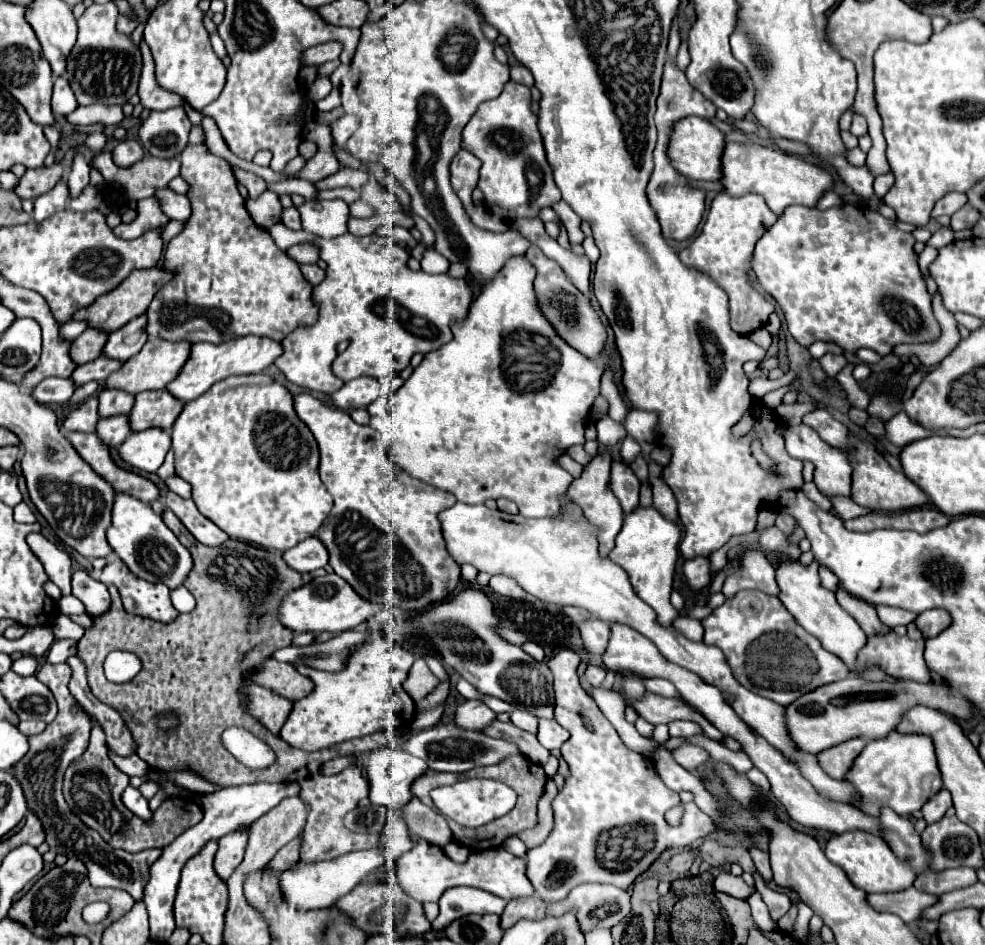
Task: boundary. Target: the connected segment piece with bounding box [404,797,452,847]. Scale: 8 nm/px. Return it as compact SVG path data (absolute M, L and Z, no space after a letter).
M414 797L406 805L404 813L406 813L406 821L408 821L410 831L420 835L428 843L444 847L446 843L452 841L452 833L450 833L450 827L446 823L446 819L440 813L436 813L434 809L422 805L420 799Z

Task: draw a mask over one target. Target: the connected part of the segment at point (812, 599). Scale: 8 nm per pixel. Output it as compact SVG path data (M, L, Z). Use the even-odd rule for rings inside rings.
M780 559L778 567L776 567L776 583L778 583L778 599L782 601L782 605L792 613L792 617L816 639L822 641L822 647L826 651L832 651L834 655L838 655L852 671L856 671L856 657L858 651L864 647L866 643L866 635L862 631L862 627L838 605L836 595L832 591L828 591L826 587L822 587L820 577L818 577L818 563L810 563L810 565L802 565L800 561L794 559Z

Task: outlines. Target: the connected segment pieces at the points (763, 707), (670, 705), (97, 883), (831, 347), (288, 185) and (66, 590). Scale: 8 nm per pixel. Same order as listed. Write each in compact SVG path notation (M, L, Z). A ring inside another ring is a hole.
M562 497L562 513L550 519L526 519L522 515L490 511L486 505L456 503L454 507L440 513L440 521L446 547L458 565L470 563L478 571L486 571L490 575L508 575L516 579L524 591L538 597L540 601L584 607L606 623L618 621L636 629L638 633L648 637L668 661L690 669L706 683L730 693L730 707L736 711L736 715L758 735L762 735L770 745L774 745L784 757L796 763L802 775L812 783L814 789L818 789L822 797L836 803L854 803L856 789L846 781L828 777L818 765L816 755L804 753L792 741L786 727L786 709L782 705L744 689L732 677L724 655L714 645L704 645L704 641L688 641L678 629L662 627L658 623L656 611L634 593L624 569L598 555L596 529L588 521L584 521L582 511L576 509L576 505L568 503L566 497Z
M646 693L644 699L632 701L632 705L638 711L638 715L644 717L652 725L658 725L658 723L668 725L672 721L686 719L686 721L694 721L696 725L700 725L700 729L706 737L710 737L714 741L722 739L722 733L712 723L708 723L702 713L692 709L682 697L662 697L662 695Z
M44 663L40 667L40 681L48 683L48 689L54 693L58 701L58 717L40 735L30 737L30 751L26 759L22 759L18 765L12 767L14 775L22 783L28 809L40 817L46 829L46 843L54 851L64 853L68 857L78 857L88 865L90 883L94 887L122 889L122 891L128 891L134 897L134 901L142 901L144 885L148 883L148 869L160 857L162 851L144 849L138 853L126 853L122 849L114 849L106 841L102 841L102 837L96 831L88 829L76 815L72 815L62 795L62 777L68 765L86 751L88 739L90 739L90 721L80 711L80 705L68 691L70 667L66 663L60 663L60 665Z
M816 341L816 343L812 343L812 345L808 347L808 351L812 353L814 359L820 359L820 357L822 357L824 353L828 353L828 351L832 351L832 353L842 353L842 349L840 349L838 345L826 343L826 341Z
M280 181L280 183L270 183L268 189L278 193L278 195L296 193L296 195L302 195L306 201L316 201L318 199L318 189L310 181Z
M30 533L26 537L26 543L28 547L32 547L32 553L44 565L48 579L60 587L62 595L70 595L70 577L72 577L70 555L58 549L54 543L50 543L42 533Z

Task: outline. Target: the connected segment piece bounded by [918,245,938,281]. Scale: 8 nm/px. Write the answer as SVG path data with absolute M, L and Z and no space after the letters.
M926 245L924 250L918 255L918 265L923 279L929 276L928 266L935 260L938 255L938 250L930 245Z

